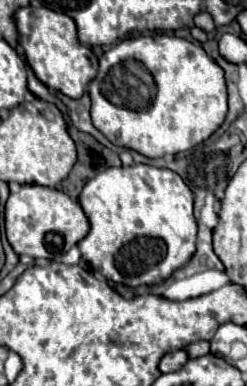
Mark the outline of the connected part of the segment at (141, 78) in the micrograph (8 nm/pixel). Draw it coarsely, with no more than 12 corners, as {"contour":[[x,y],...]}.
{"contour":[[141,36],[99,58],[93,126],[147,158],[227,114],[201,44]]}

